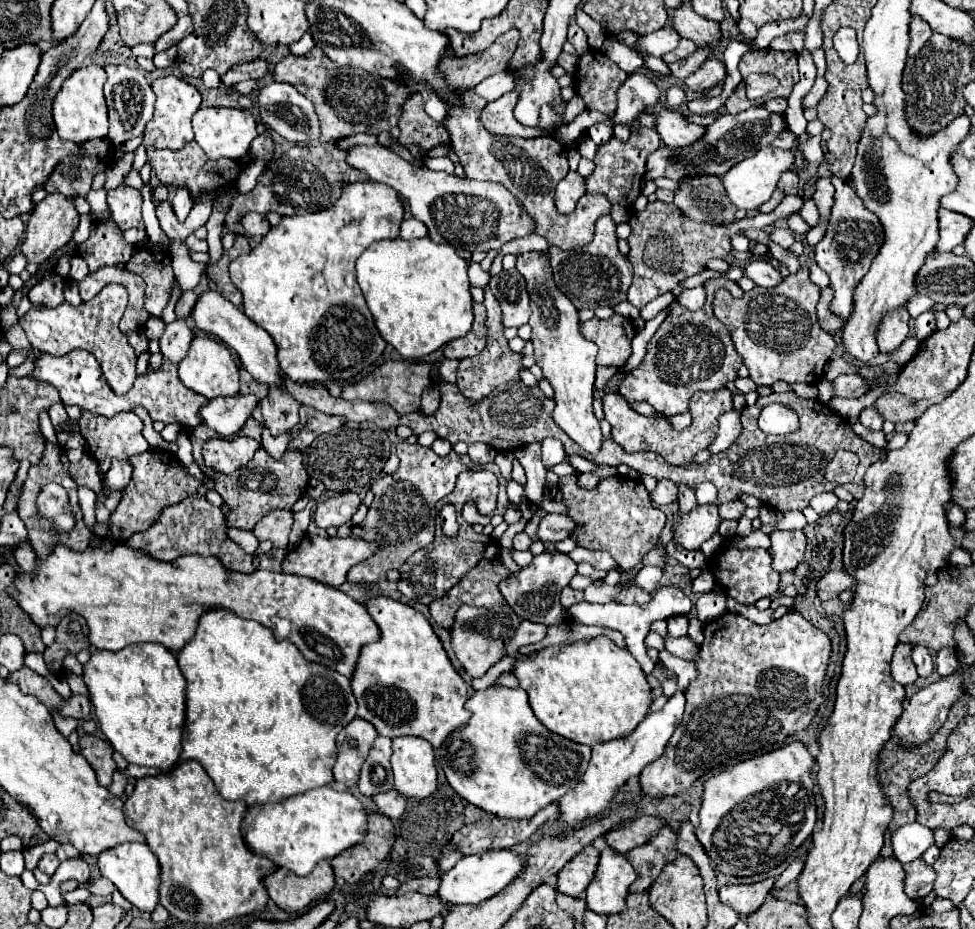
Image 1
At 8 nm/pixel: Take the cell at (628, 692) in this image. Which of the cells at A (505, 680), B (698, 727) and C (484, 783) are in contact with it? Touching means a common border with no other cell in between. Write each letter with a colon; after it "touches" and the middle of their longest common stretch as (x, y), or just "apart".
A: touches (516, 677)
B: apart
C: touches (546, 726)

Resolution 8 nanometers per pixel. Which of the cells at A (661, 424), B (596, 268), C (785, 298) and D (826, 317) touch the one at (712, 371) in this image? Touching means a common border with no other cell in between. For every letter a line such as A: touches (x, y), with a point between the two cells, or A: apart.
A: touches (702, 390)
B: apart
C: touches (725, 324)
D: apart

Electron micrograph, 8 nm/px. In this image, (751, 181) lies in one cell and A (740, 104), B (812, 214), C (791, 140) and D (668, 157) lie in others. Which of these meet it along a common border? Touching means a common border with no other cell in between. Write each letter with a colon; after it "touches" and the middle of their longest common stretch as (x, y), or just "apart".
A: apart
B: apart
C: touches (783, 148)
D: touches (747, 157)

